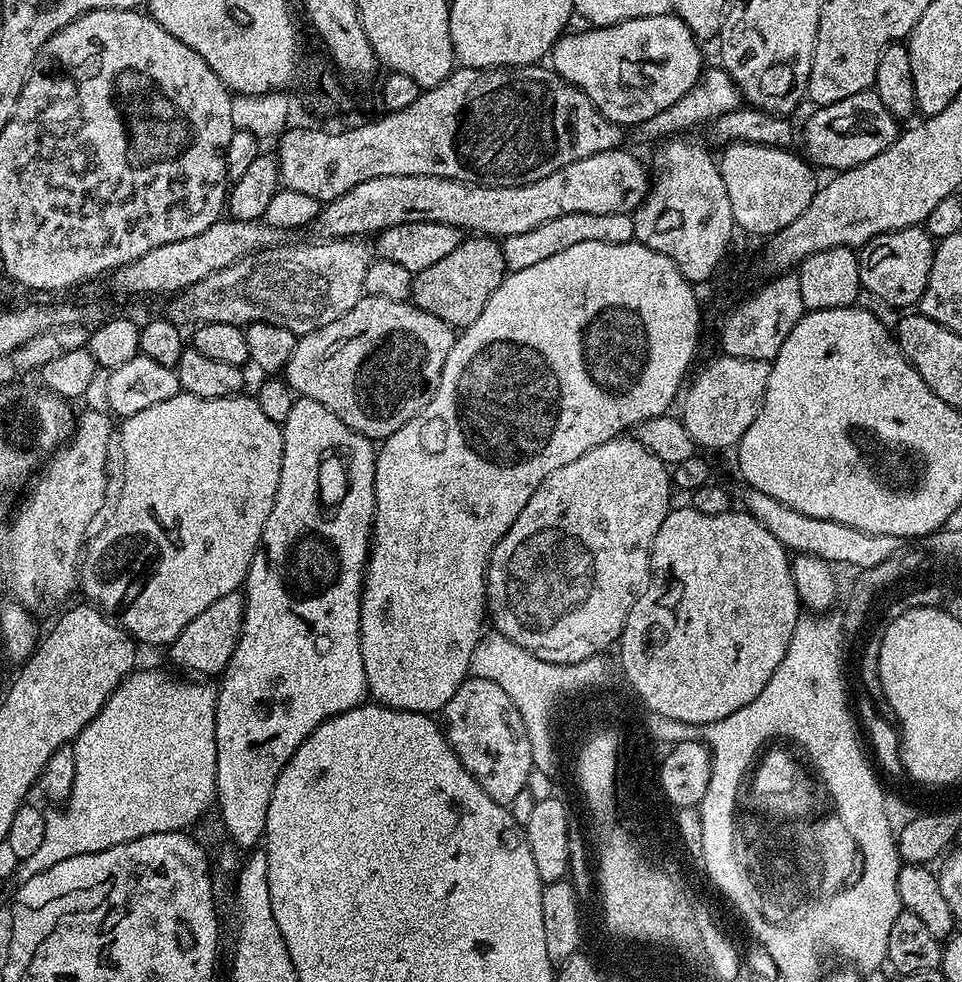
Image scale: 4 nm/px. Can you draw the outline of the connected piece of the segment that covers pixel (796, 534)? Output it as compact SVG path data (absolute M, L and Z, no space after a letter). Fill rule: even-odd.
M740 486L740 489L735 489L734 492L735 499L737 501L740 500L742 503L743 511L747 512L749 516L753 516L755 520L758 521L762 526L766 526L766 530L770 530L770 534L774 534L774 538L778 538L778 542L783 546L783 548L788 549L789 553L799 554L801 556L817 556L818 558L822 558L826 563L839 566L839 564L849 564L852 567L852 570L859 570L862 568L869 568L870 566L878 566L878 562L886 562L886 558L894 558L895 556L899 556L902 551L902 540L901 537L895 536L894 534L874 534L873 532L863 532L862 530L858 530L854 526L846 526L842 522L834 522L833 520L827 520L826 518L814 518L810 514L802 514L798 510L794 510L790 506L786 506L782 502L778 502L778 498L770 498L770 494L762 494L762 490L758 490L757 488L749 488L747 486Z

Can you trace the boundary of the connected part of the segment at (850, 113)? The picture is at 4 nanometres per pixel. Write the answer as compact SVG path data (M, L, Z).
M872 90L850 94L850 98L842 98L842 102L826 104L817 107L815 111L816 113L805 122L804 128L802 124L802 144L804 140L803 155L816 166L821 164L824 168L832 168L831 170L862 166L862 162L870 162L874 154L882 154L882 150L893 144L898 135L898 127L896 128L898 118L890 114L886 106L882 106L882 98L878 98Z

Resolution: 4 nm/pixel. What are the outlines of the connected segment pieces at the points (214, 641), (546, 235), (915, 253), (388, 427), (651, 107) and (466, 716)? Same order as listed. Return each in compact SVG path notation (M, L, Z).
M239 591L222 594L218 602L210 602L178 638L174 638L167 649L168 656L172 659L171 667L184 674L191 674L196 678L212 678L223 673L224 667L230 662L234 654L234 646L238 646L238 638L242 634L244 621L244 598Z
M627 211L610 214L566 214L562 218L550 218L526 234L510 234L503 237L500 249L508 272L526 270L537 262L551 258L561 250L574 250L578 242L606 242L607 244L631 244L634 240L634 222Z
M920 226L887 232L874 238L858 252L861 289L870 294L878 294L878 298L890 302L890 306L898 310L908 310L919 305L930 278L933 251L933 237Z
M363 295L352 309L342 314L340 318L335 318L334 322L330 322L329 325L322 326L318 330L307 332L305 336L299 337L294 346L294 354L290 354L282 376L283 379L287 380L288 385L292 387L293 393L297 397L305 396L314 402L322 402L322 406L326 406L326 410L330 410L335 416L342 418L342 422L346 422L346 426L350 426L356 432L361 432L363 436L368 437L373 442L382 442L390 434L394 434L394 430L406 426L406 422L410 422L410 418L417 416L426 406L426 402L430 402L434 390L438 387L438 378L442 374L442 366L446 362L446 354L450 354L456 337L457 333L451 324L442 322L442 318L417 308L415 304L408 300L391 300L390 298Z
M674 14L630 18L617 24L588 26L585 29L585 32L565 31L552 47L550 67L566 83L575 84L580 91L585 92L600 113L610 118L610 122L621 126L646 122L654 114L661 114L662 110L673 106L678 98L682 98L699 81L702 73L701 45L686 26L686 22L682 22Z
M472 676L454 690L454 698L442 709L442 727L448 745L458 754L462 766L494 798L508 806L514 797L529 787L528 775L533 775L530 738L522 726L522 714L510 702L506 690L486 678Z

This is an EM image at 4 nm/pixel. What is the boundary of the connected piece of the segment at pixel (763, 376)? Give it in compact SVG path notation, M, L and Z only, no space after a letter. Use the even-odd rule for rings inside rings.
M717 355L717 360L712 360L696 377L691 377L684 396L684 412L682 419L686 430L690 434L693 445L704 448L728 448L735 449L740 443L742 434L750 430L750 422L758 418L758 410L762 410L762 402L766 398L768 379L770 378L771 363L766 360L751 360L750 358L734 358L733 356Z

